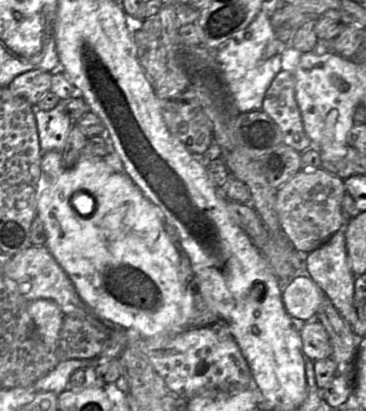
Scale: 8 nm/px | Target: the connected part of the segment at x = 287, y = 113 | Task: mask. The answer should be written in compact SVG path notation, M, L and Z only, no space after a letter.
M281 69L267 89L260 110L277 124L283 143L302 153L312 147L312 142L303 127L295 99L295 85L294 71Z

